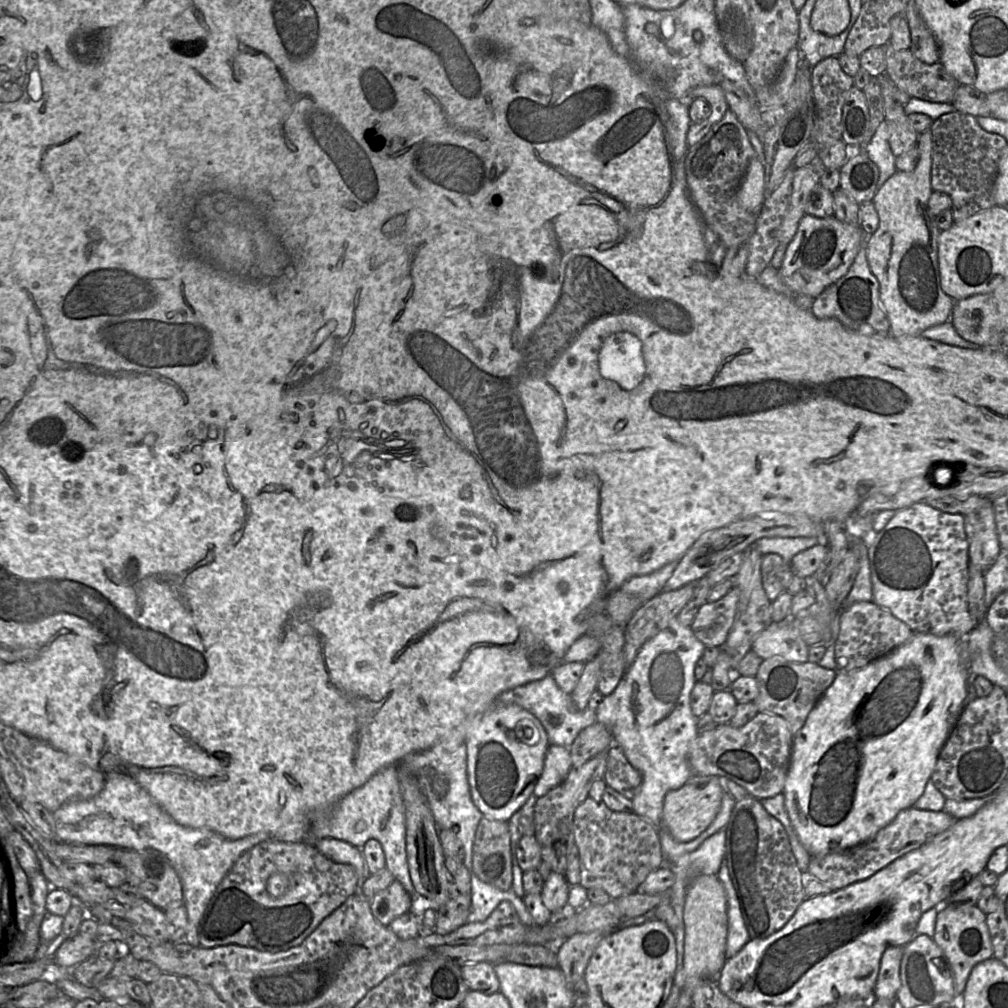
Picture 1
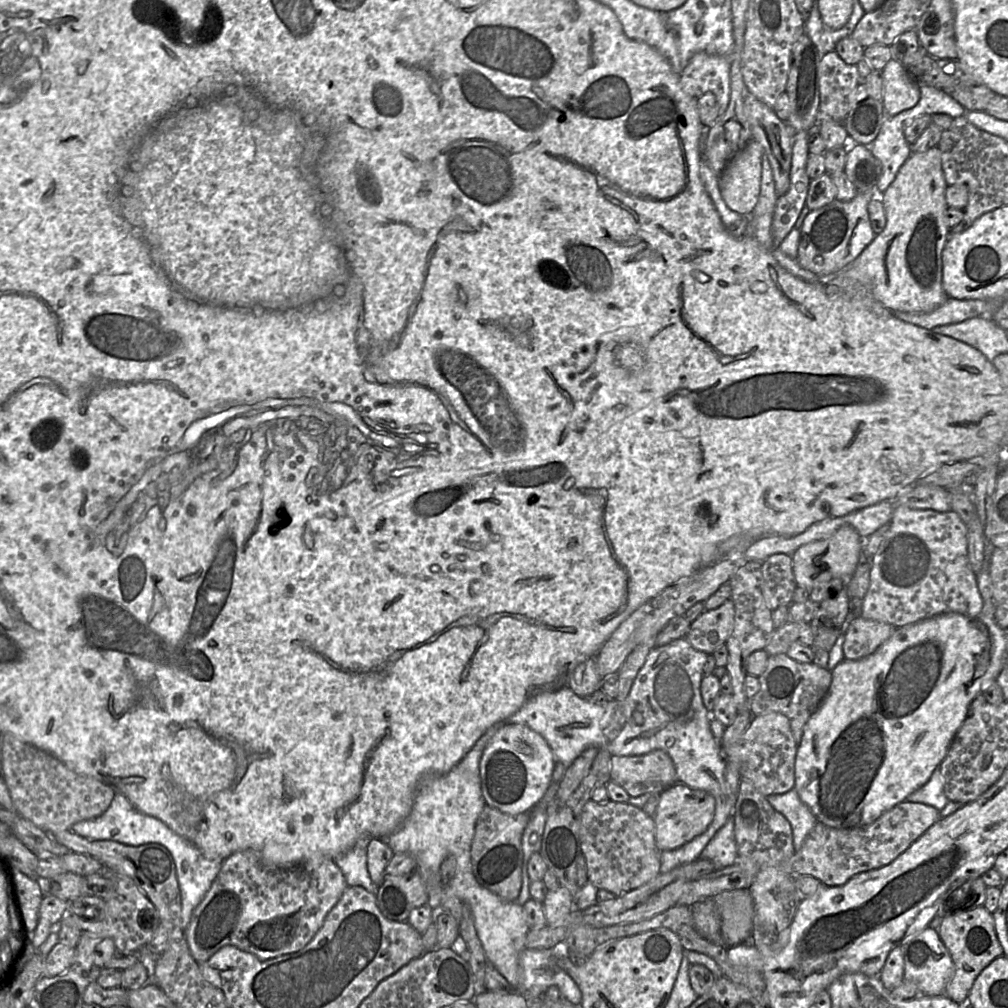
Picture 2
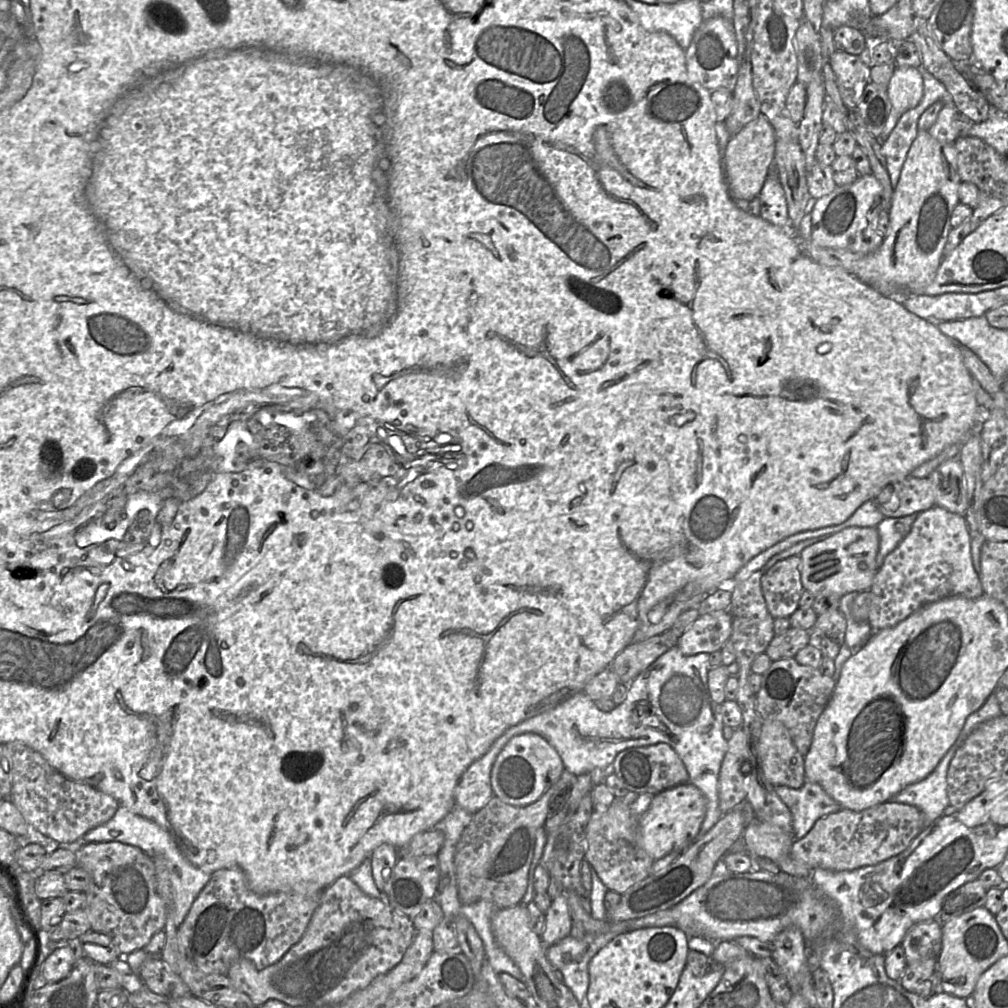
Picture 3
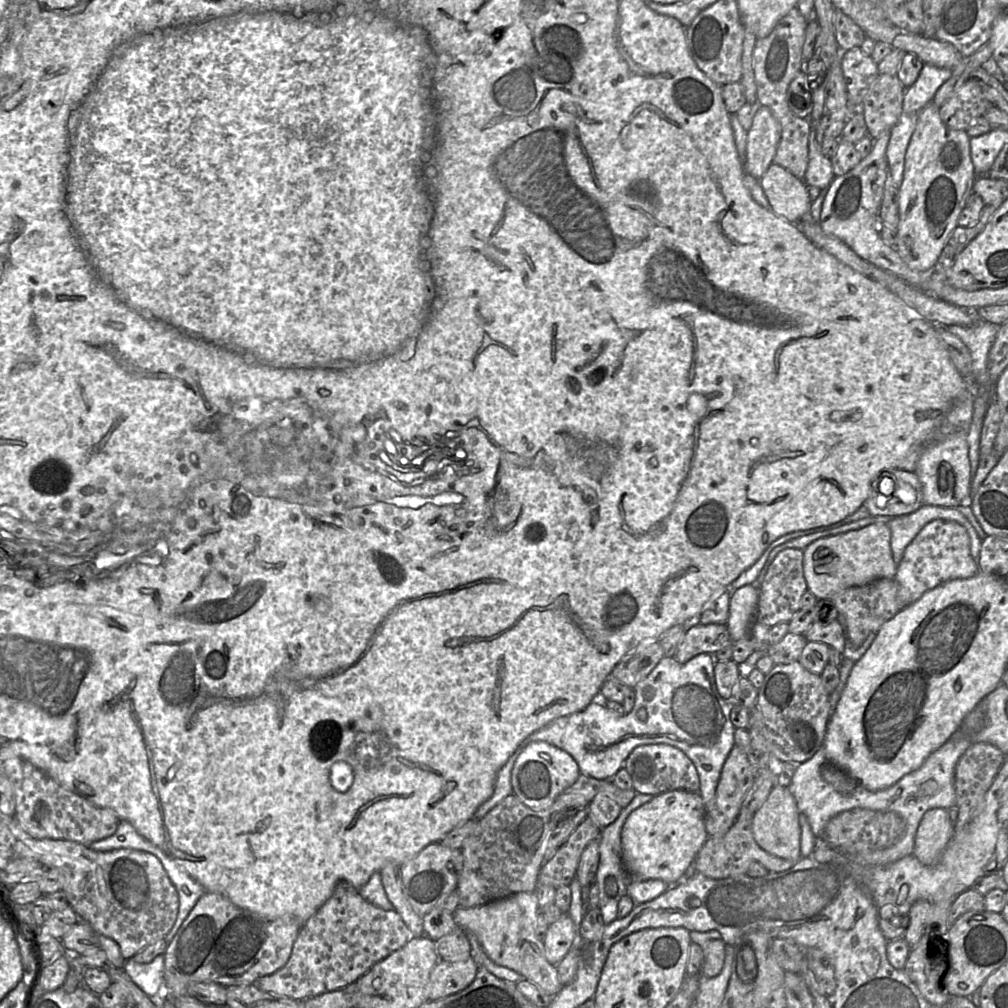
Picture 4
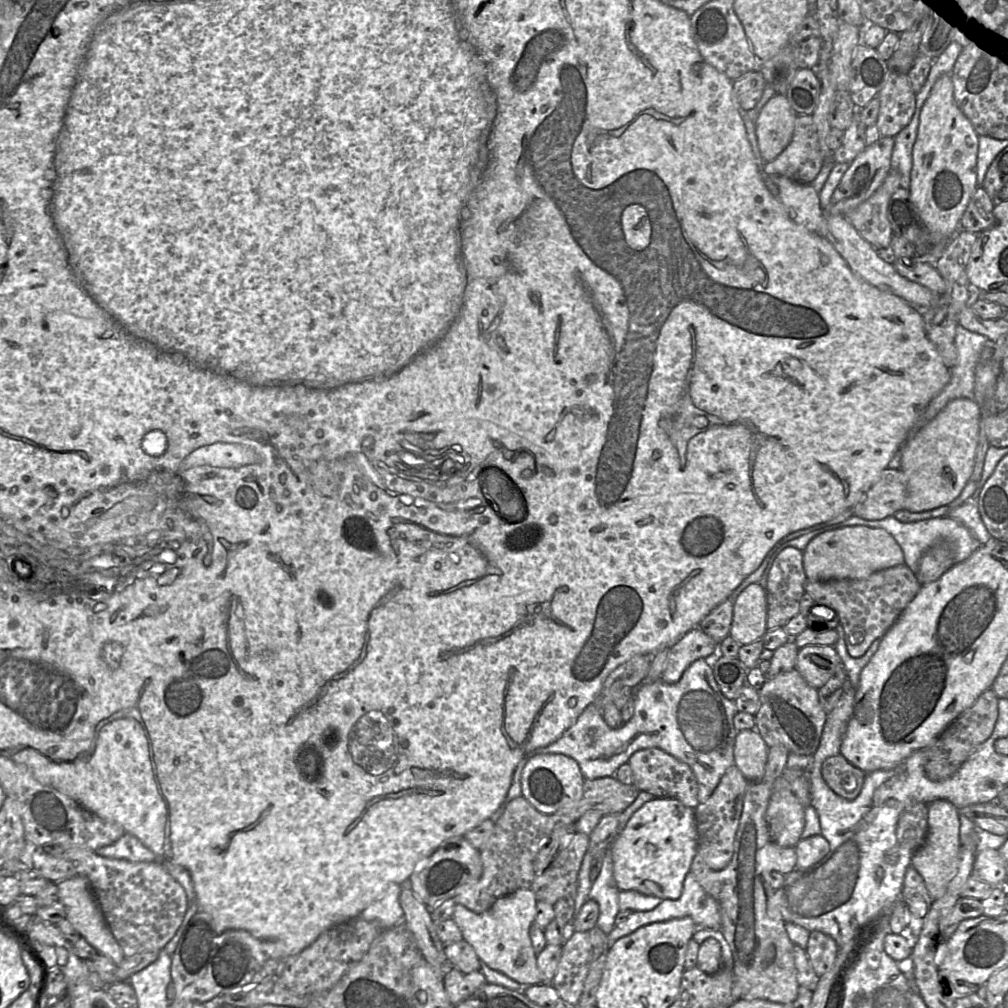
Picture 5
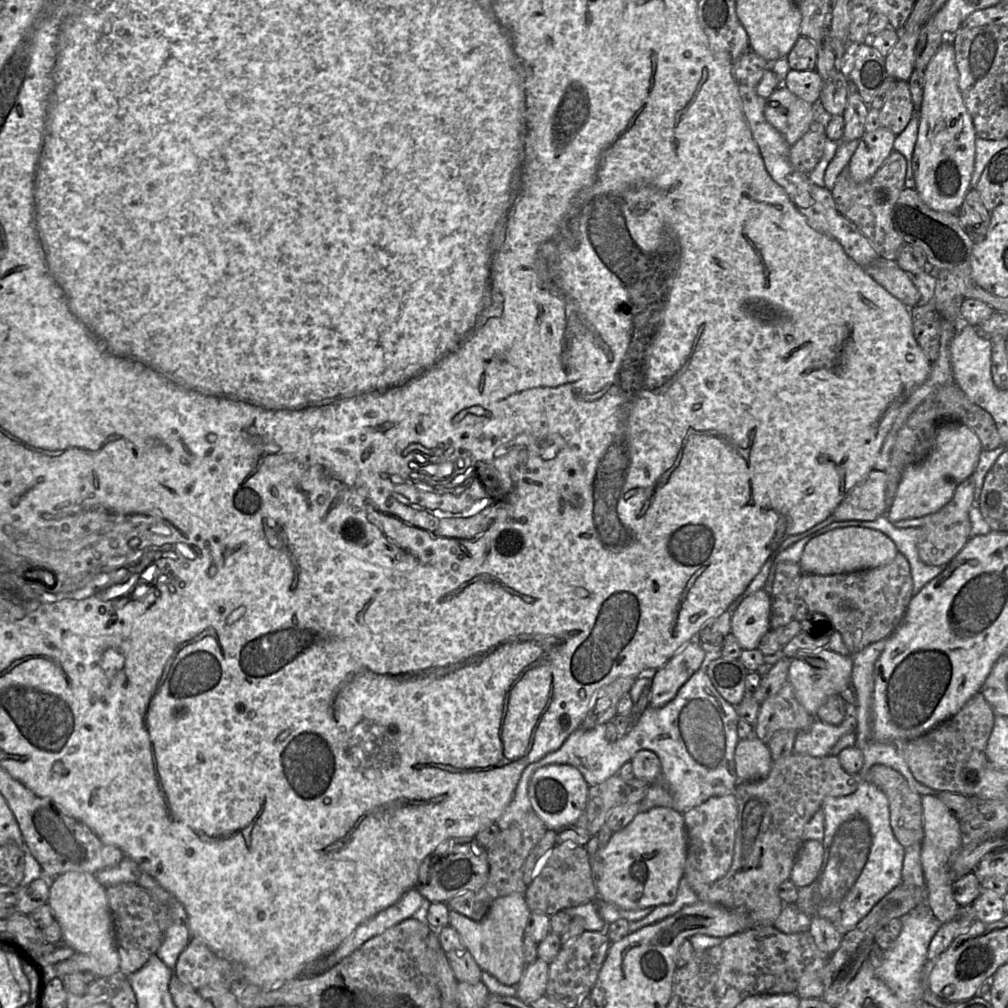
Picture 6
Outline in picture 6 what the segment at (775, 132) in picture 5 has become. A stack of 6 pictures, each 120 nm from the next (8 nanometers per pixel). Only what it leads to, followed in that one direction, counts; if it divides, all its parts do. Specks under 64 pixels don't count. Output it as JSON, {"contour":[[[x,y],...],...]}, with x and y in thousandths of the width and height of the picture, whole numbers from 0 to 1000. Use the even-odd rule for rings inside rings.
{"contour":[[[774,85],[760,99],[760,119],[778,136],[785,146],[803,128],[808,120],[817,115],[812,103],[804,103]]]}

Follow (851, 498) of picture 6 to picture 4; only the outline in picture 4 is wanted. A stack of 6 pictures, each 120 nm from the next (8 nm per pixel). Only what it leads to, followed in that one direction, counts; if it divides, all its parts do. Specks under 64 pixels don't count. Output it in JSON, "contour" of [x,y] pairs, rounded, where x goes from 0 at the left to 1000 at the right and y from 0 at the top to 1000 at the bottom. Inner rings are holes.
{"contour":[[[879,465],[867,473],[857,502],[863,512],[895,512],[916,500],[915,481],[908,468]]]}

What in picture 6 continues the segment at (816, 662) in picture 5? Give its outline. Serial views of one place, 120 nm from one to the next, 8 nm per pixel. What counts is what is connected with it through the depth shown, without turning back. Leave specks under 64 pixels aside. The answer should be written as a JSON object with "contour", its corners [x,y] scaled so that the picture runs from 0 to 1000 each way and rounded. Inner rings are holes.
{"contour":[[[821,643],[793,646],[784,655],[782,677],[786,680],[792,696],[806,710],[810,711],[812,703],[819,693],[834,688],[844,674],[845,656]]]}

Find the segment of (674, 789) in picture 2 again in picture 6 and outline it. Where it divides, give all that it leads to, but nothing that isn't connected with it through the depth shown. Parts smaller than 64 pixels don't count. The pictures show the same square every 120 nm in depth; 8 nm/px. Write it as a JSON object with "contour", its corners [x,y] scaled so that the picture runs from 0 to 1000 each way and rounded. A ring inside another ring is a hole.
{"contour":[[[657,800],[635,806],[593,844],[598,852],[598,865],[591,877],[593,893],[618,903],[665,897],[671,892],[681,855],[682,830],[678,807]]]}

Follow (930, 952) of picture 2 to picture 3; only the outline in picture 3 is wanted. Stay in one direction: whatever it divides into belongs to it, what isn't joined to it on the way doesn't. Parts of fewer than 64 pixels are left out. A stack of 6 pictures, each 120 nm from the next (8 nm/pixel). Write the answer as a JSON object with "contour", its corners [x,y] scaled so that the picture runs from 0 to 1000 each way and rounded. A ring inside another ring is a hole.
{"contour":[[[931,912],[908,917],[893,937],[898,944],[900,957],[917,950],[930,950],[935,940],[935,924]]]}

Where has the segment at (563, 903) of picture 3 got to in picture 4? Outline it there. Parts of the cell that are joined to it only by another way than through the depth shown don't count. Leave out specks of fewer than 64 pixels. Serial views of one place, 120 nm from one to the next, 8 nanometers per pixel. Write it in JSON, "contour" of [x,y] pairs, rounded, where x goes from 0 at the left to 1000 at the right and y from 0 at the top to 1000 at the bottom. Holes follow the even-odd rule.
{"contour":[[[563,907],[546,917],[539,933],[541,947],[544,954],[552,958],[563,945],[574,923]]]}

